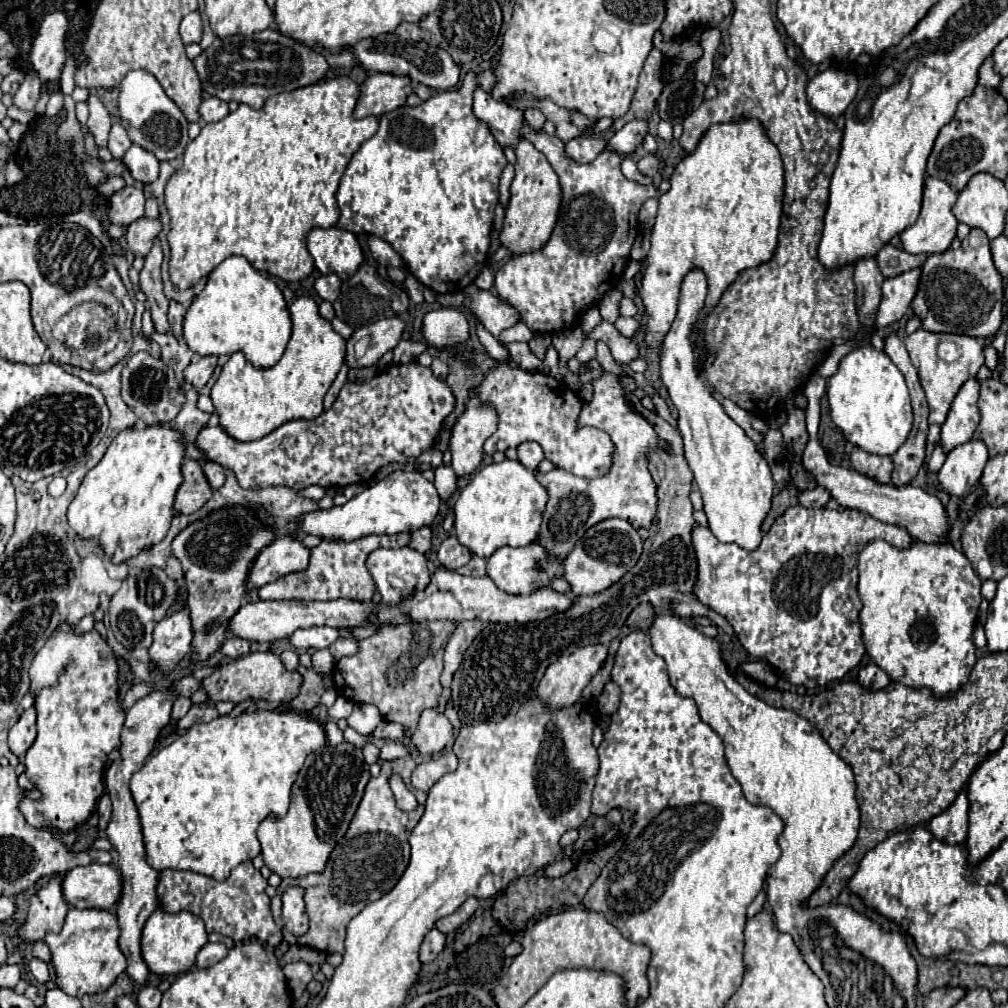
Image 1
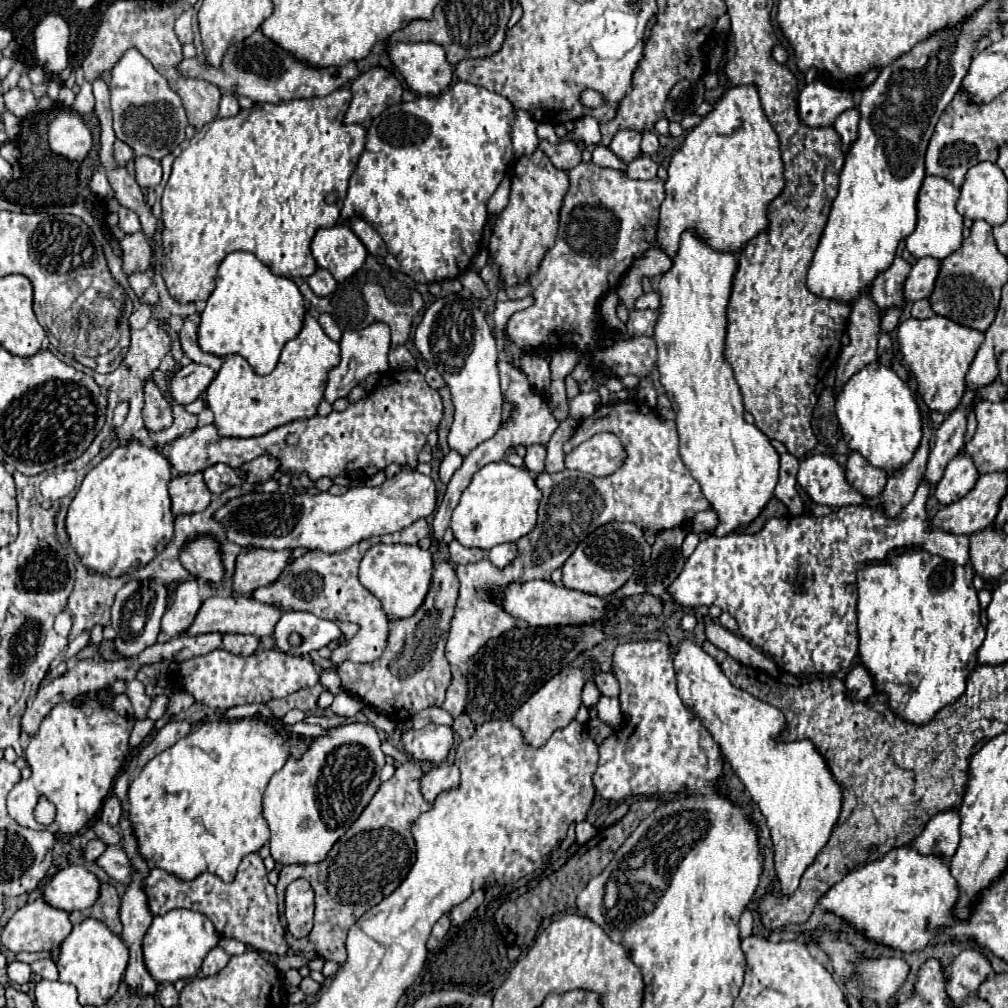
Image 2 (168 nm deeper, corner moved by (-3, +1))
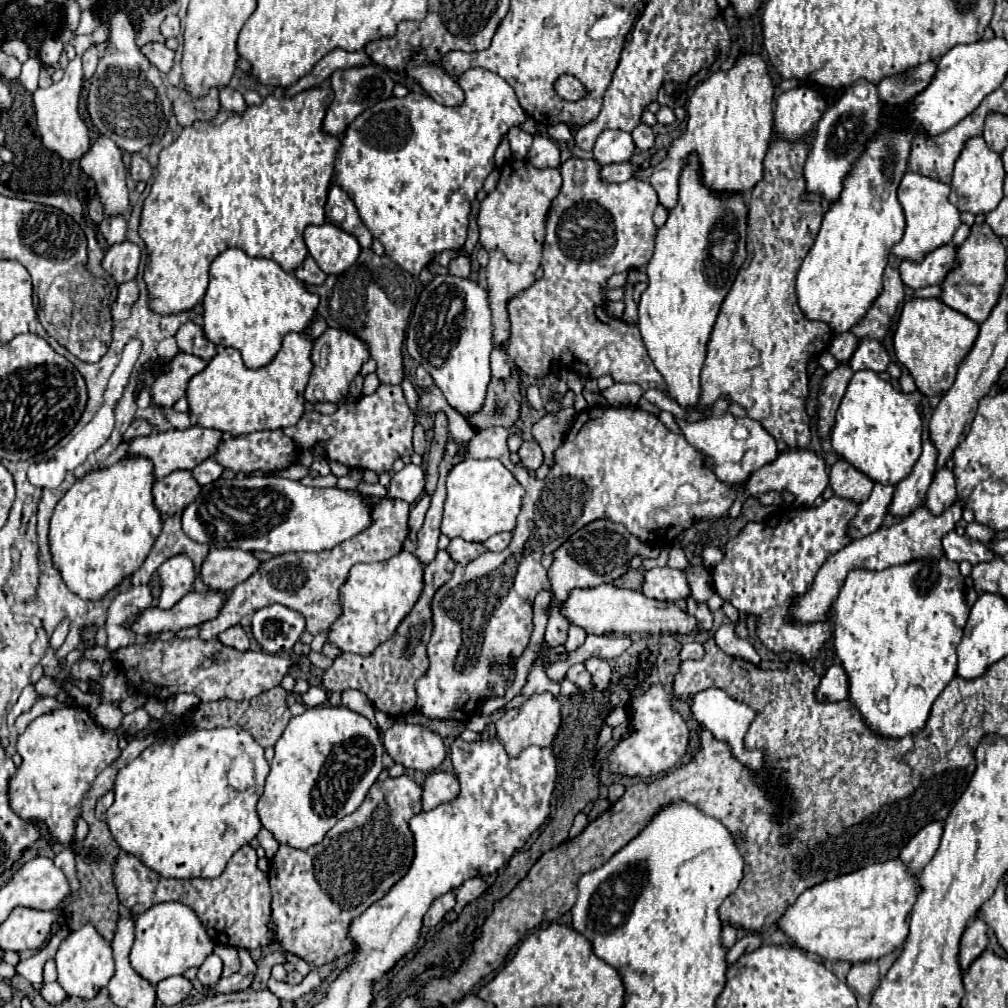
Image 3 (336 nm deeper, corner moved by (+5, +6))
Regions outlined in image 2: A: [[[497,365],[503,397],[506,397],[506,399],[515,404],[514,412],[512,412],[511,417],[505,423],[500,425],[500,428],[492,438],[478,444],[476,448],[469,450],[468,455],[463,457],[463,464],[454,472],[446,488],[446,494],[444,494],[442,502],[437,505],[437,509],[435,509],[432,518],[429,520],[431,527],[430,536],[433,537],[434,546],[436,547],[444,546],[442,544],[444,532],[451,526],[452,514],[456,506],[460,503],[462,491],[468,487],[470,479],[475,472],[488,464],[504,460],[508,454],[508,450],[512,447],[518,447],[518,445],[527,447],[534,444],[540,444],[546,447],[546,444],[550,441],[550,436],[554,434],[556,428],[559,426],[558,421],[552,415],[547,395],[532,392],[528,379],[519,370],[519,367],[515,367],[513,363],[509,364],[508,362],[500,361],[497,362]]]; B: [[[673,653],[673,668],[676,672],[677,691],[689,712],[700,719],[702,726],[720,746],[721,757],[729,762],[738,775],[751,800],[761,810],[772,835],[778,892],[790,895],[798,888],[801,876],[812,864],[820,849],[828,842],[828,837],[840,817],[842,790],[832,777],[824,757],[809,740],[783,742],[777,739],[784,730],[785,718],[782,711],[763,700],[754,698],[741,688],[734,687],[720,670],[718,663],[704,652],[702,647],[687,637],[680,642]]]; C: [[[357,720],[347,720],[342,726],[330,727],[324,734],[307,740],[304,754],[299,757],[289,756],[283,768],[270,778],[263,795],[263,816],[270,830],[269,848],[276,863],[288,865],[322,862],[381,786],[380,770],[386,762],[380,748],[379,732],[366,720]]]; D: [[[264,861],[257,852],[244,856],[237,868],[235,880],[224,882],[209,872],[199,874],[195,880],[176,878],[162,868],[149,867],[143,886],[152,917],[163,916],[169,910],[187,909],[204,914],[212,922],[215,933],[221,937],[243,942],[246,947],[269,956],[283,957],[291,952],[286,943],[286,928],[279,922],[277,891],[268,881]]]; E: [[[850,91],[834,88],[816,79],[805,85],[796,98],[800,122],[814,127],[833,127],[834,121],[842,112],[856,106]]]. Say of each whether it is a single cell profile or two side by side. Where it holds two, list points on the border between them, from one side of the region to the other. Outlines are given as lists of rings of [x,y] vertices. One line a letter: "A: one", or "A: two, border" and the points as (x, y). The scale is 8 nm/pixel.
A: one
B: one
C: one
D: one
E: one

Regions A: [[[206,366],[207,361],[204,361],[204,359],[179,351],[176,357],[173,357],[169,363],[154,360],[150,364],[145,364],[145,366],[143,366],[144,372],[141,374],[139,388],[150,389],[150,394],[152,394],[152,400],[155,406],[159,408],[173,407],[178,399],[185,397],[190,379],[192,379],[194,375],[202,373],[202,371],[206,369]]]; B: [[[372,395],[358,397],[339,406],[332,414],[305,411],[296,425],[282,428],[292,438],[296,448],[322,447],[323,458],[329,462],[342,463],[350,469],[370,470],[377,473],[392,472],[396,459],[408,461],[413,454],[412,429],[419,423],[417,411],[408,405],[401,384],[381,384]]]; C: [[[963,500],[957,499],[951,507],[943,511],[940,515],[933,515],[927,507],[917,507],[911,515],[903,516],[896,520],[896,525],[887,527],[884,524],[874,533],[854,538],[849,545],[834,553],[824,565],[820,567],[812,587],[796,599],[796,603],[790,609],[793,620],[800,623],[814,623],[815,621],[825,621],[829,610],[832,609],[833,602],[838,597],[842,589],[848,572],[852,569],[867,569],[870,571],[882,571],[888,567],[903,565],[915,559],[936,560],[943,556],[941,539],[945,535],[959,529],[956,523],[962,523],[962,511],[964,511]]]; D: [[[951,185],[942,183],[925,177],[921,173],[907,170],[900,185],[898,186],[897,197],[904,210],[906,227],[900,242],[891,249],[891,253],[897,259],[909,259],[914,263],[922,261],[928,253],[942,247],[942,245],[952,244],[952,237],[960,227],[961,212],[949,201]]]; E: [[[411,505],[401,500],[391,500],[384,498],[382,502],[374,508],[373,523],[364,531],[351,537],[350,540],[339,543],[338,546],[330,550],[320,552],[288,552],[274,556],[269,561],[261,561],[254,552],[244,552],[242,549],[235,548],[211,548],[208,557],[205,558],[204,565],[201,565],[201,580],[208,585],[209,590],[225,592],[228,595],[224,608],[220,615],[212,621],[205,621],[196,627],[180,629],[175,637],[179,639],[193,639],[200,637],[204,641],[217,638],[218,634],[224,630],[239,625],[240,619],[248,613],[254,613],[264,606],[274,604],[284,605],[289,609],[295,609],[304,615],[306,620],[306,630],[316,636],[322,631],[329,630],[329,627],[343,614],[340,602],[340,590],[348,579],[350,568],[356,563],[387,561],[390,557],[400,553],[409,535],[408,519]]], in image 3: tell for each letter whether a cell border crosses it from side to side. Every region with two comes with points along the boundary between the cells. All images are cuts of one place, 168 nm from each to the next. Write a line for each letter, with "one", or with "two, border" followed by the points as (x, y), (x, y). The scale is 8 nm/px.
A: one
B: one
C: one
D: one
E: two, border (263, 561), (248, 578), (240, 582), (228, 593)

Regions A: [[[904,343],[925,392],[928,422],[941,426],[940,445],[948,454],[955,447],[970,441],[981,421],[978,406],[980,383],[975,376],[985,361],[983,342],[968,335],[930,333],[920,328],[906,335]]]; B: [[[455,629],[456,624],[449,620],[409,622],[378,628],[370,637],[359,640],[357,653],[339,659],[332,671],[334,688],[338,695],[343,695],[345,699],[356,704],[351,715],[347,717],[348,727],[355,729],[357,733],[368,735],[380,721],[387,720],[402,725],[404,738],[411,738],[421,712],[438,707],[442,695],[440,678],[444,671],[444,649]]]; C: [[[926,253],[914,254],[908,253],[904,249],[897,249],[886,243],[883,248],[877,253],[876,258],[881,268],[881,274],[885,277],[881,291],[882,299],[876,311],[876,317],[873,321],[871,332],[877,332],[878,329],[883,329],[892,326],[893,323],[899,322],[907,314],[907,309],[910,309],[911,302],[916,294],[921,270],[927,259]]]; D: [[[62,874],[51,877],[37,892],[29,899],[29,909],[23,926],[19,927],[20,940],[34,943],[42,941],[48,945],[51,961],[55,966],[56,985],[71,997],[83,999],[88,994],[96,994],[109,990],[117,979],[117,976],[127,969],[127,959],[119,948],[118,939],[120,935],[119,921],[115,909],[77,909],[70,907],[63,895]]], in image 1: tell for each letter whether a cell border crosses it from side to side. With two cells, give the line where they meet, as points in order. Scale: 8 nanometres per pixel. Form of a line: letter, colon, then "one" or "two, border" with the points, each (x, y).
A: two, border (974, 377), (969, 377), (960, 386), (950, 404), (946, 419), (940, 425)
B: two, border (356, 704), (359, 702), (371, 703), (383, 719)
C: two, border (919, 268), (912, 268), (885, 278)
D: two, border (70, 907), (66, 912), (62, 927), (56, 932), (47, 932), (42, 939)

